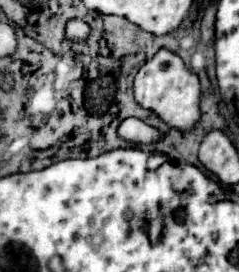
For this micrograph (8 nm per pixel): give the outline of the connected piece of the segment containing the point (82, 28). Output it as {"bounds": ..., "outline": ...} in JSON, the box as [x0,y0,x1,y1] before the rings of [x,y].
{"bounds":[66,21,88,41],"outline":[[[68,21],[68,25],[66,25],[66,37],[74,39],[74,41],[86,39],[88,37],[88,25],[82,23],[82,21]]]}

